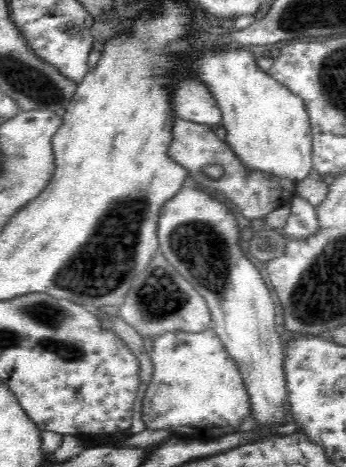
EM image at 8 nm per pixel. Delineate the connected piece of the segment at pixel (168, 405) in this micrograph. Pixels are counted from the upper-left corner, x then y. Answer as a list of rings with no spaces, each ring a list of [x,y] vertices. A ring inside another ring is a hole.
[[[213,328],[198,333],[181,330],[163,333],[154,338],[149,360],[148,366],[153,366],[155,371],[143,397],[142,420],[145,429],[168,429],[175,438],[213,441],[238,431],[243,419],[252,413],[247,388],[238,366]]]

